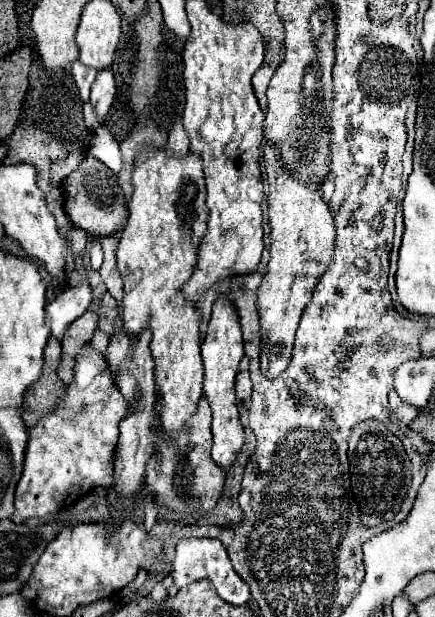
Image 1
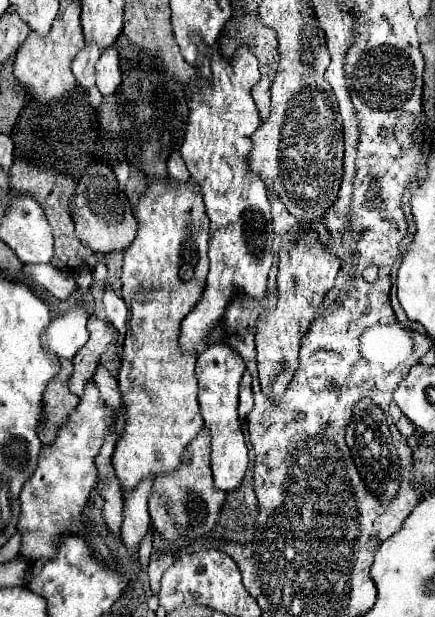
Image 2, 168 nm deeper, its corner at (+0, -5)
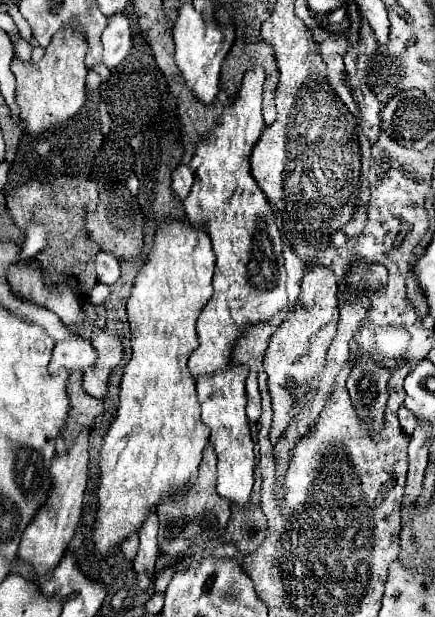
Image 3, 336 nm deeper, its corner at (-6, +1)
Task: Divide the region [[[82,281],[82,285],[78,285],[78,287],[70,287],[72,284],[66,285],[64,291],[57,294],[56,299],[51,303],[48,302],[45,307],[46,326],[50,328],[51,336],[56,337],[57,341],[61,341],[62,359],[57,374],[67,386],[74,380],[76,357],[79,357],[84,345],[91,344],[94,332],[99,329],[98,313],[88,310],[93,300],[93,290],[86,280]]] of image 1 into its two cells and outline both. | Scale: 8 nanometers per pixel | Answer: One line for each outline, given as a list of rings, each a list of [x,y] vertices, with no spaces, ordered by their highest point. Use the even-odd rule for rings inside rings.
[[[82,280],[82,285],[70,287],[66,285],[64,291],[57,294],[57,297],[45,307],[46,326],[50,328],[51,336],[62,342],[66,330],[71,328],[74,321],[82,317],[90,307],[93,300],[93,290],[86,280]]]
[[[86,311],[82,317],[74,321],[71,328],[66,330],[65,336],[62,338],[62,359],[57,374],[67,386],[74,380],[76,357],[79,357],[84,345],[91,344],[94,332],[99,329],[98,319],[100,319],[98,313]]]

